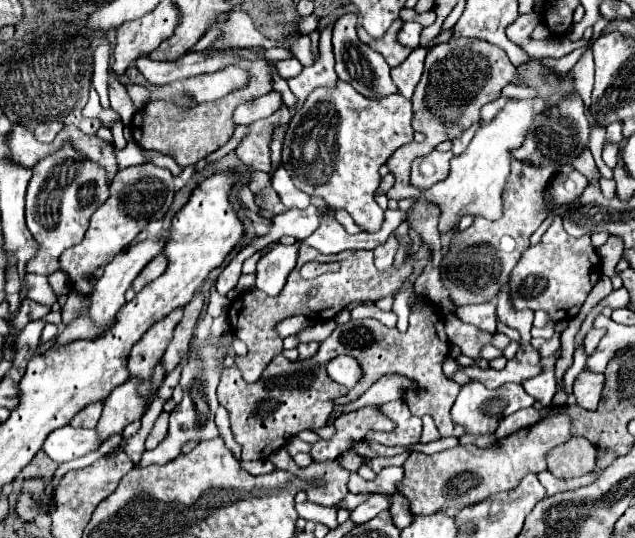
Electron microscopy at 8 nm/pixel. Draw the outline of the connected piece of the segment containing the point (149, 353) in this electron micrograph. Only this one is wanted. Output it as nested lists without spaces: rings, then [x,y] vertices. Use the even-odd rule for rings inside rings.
[[[174,309],[162,321],[154,323],[148,329],[148,333],[144,333],[142,339],[138,343],[134,343],[134,347],[130,349],[128,371],[130,371],[130,375],[142,377],[142,380],[147,381],[147,395],[150,395],[152,400],[154,395],[148,385],[148,375],[152,373],[152,367],[158,363],[158,359],[164,355],[164,351],[172,339],[172,331],[180,319],[182,319],[182,309]]]

